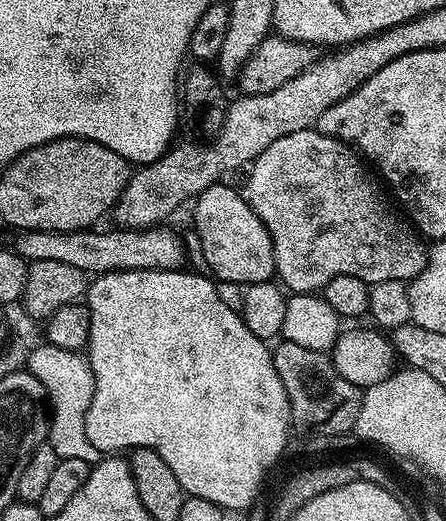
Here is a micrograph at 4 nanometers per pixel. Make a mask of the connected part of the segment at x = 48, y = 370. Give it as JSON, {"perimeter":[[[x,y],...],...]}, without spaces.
{"perimeter":[[[41,345],[27,353],[25,369],[36,376],[36,380],[40,380],[46,389],[48,445],[59,459],[84,460],[91,464],[101,462],[104,457],[102,451],[92,448],[92,440],[88,440],[88,432],[84,432],[84,416],[88,416],[88,404],[92,404],[94,395],[94,377],[89,357],[82,352],[68,352],[68,348]]]}

